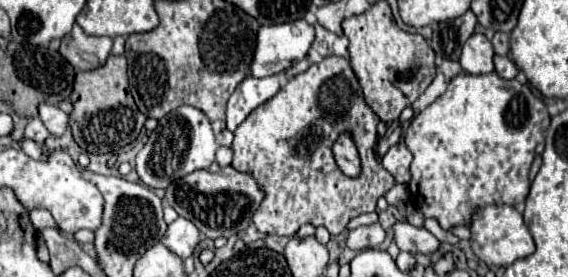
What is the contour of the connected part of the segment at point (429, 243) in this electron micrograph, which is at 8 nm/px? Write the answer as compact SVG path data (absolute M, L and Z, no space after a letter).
M406 220L394 224L394 240L400 250L412 254L432 254L440 246L440 242L426 228L418 228Z

